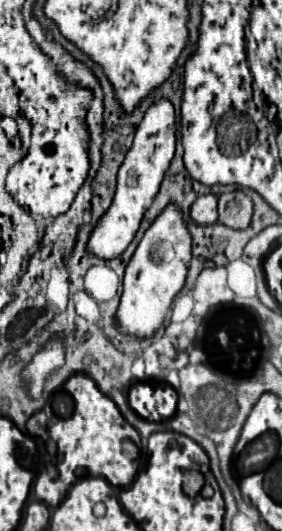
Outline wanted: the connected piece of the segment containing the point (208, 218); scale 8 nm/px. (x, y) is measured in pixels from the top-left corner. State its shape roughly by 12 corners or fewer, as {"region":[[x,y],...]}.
{"region":[[196,198],[190,218],[198,226],[216,224],[218,198]]}

